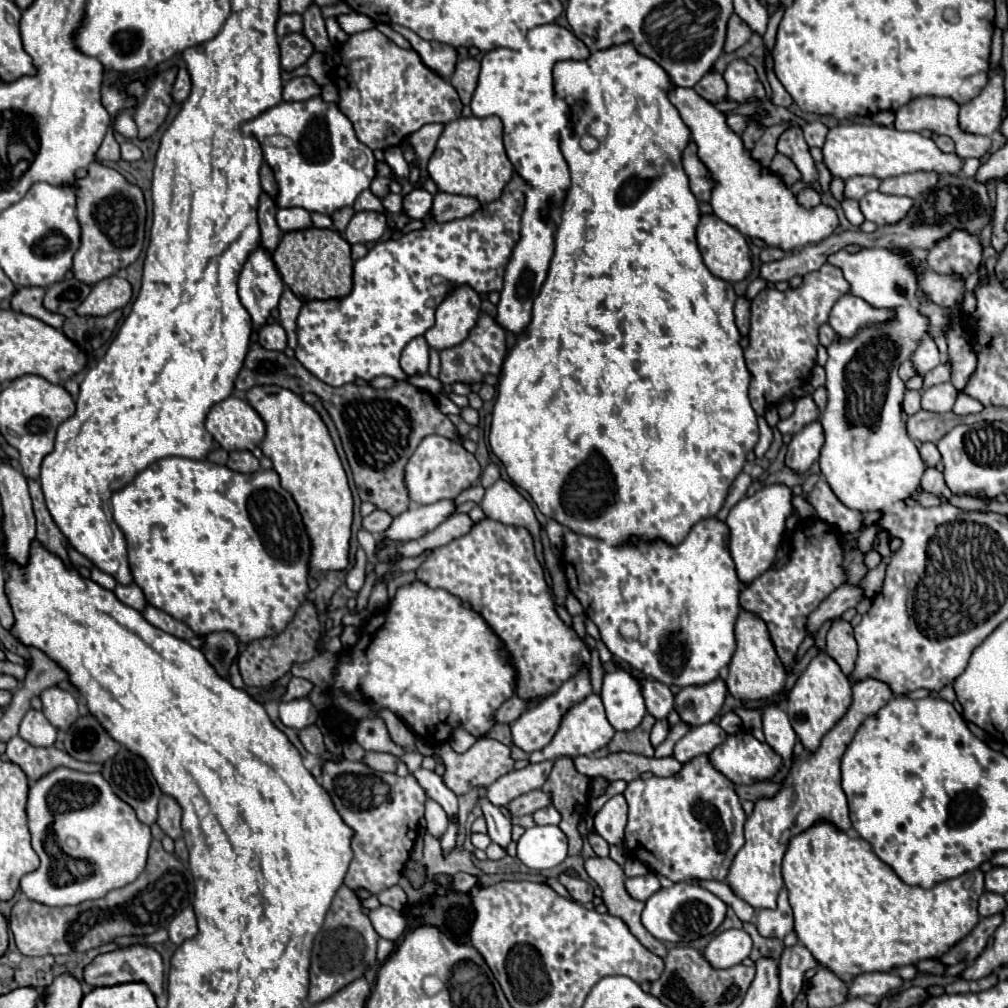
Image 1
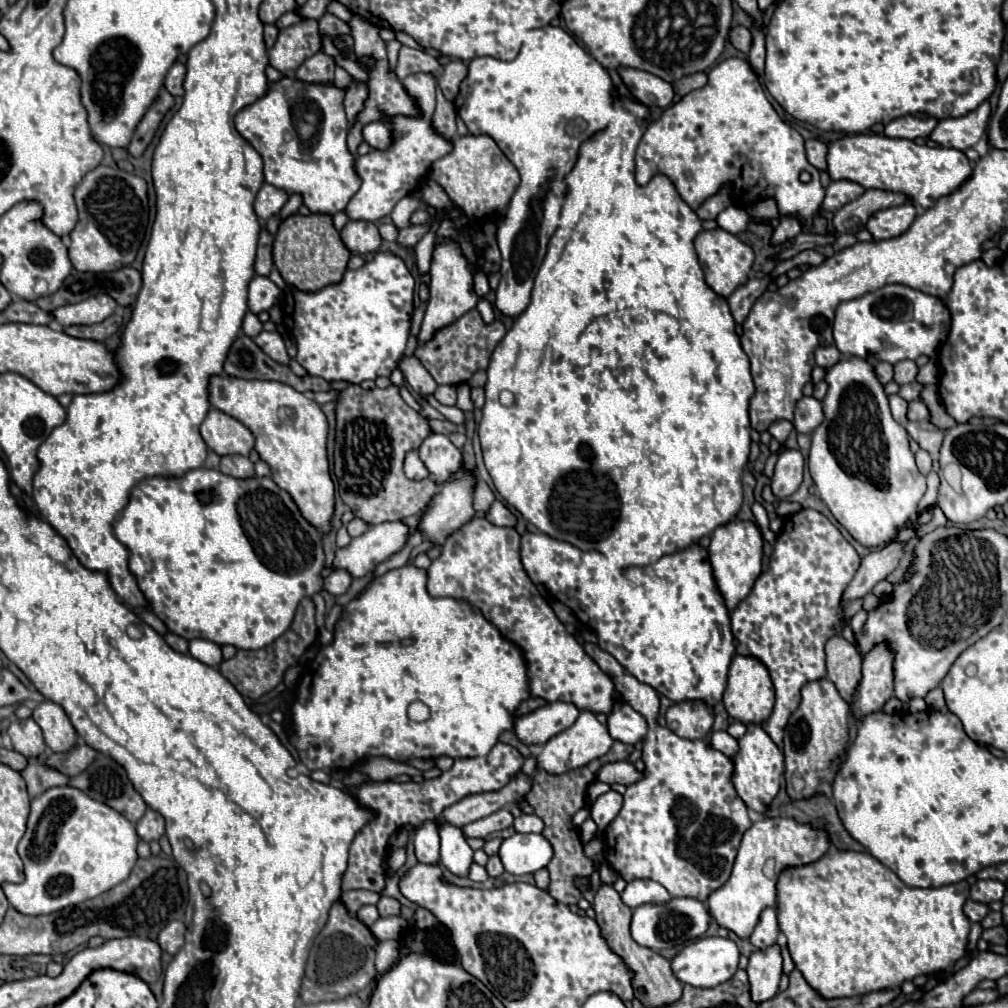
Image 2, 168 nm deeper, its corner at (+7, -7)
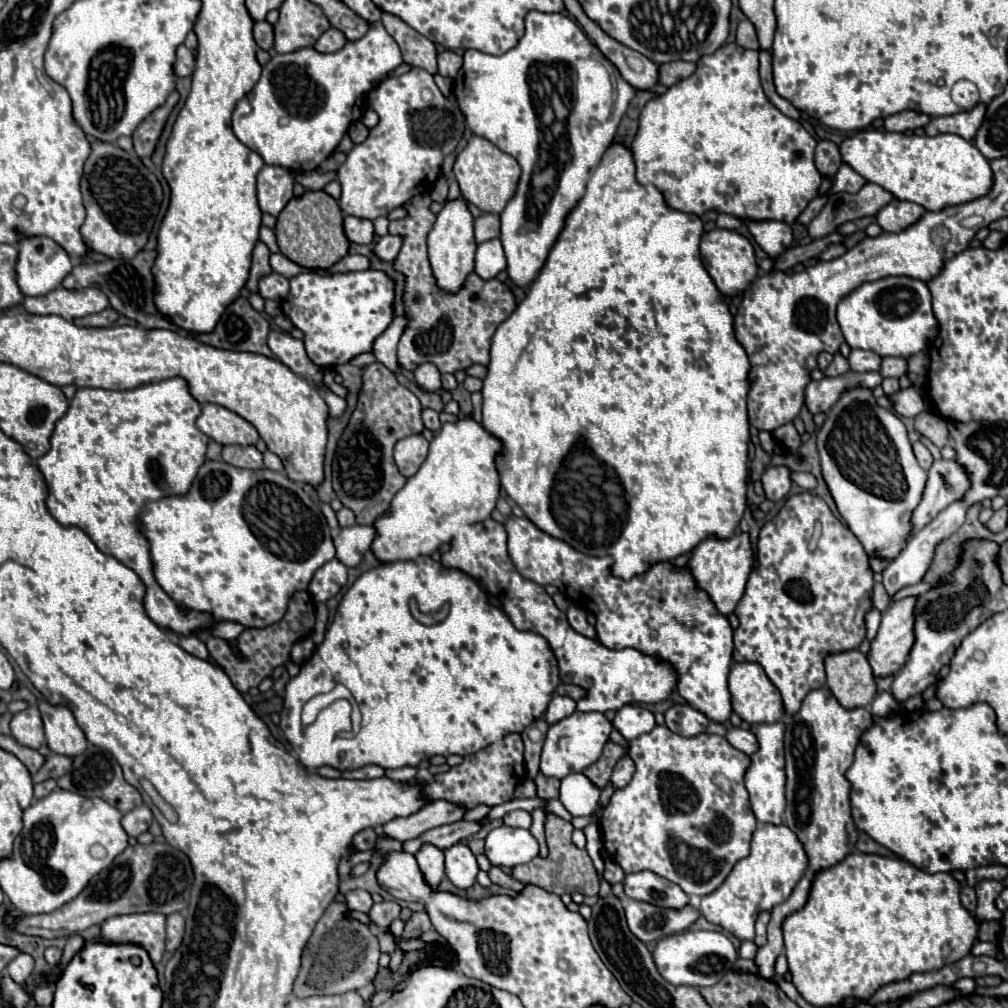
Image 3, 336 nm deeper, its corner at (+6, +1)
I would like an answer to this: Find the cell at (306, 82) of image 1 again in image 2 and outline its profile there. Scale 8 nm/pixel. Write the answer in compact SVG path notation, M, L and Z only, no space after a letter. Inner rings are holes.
M320 50L308 58L294 76L304 82L330 82L334 78L334 58Z

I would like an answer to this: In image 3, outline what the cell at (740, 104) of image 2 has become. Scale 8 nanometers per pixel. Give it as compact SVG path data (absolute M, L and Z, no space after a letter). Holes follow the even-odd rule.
M725 44L721 46L717 52L699 58L697 62L697 70L693 76L677 82L675 86L671 86L665 94L649 100L645 104L645 108L641 110L639 116L639 130L637 136L631 144L633 150L633 158L635 158L635 166L637 166L637 182L639 184L655 184L667 204L675 210L683 210L683 212L693 212L697 216L701 216L707 210L717 210L717 212L725 212L725 214L733 214L737 218L743 220L781 220L787 224L795 224L799 214L807 208L807 204L819 194L819 184L821 184L821 174L813 164L813 150L815 150L815 138L793 118L785 116L781 110L777 110L769 98L765 96L761 82L759 82L759 60L757 60L757 52L755 50L747 50L741 48L739 44Z

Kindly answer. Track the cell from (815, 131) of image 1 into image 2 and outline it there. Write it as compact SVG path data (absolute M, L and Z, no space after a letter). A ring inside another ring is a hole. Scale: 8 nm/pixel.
M806 140L806 154L812 166L816 166L818 170L826 170L826 154L828 154L828 146L820 140Z

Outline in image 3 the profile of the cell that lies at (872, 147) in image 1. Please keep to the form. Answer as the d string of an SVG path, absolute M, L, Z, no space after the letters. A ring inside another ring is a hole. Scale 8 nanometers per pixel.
M861 130L851 138L845 138L839 146L841 158L853 170L857 170L867 182L879 184L899 200L909 200L925 210L941 210L969 202L989 192L993 174L989 160L967 140L957 134L917 136L899 132Z

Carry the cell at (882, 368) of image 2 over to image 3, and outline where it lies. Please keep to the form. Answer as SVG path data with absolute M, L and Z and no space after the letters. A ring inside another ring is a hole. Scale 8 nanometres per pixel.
M851 350L849 354L849 364L853 372L871 372L871 370L879 370L881 368L881 356L875 352L867 352L867 350Z

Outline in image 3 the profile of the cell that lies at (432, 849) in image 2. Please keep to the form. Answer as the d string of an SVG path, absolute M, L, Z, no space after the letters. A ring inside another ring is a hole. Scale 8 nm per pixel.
M423 844L419 848L419 852L415 854L417 862L419 862L419 868L425 876L425 880L429 882L429 886L437 888L439 882L443 880L445 876L445 868L443 868L443 852L433 846L433 844Z

